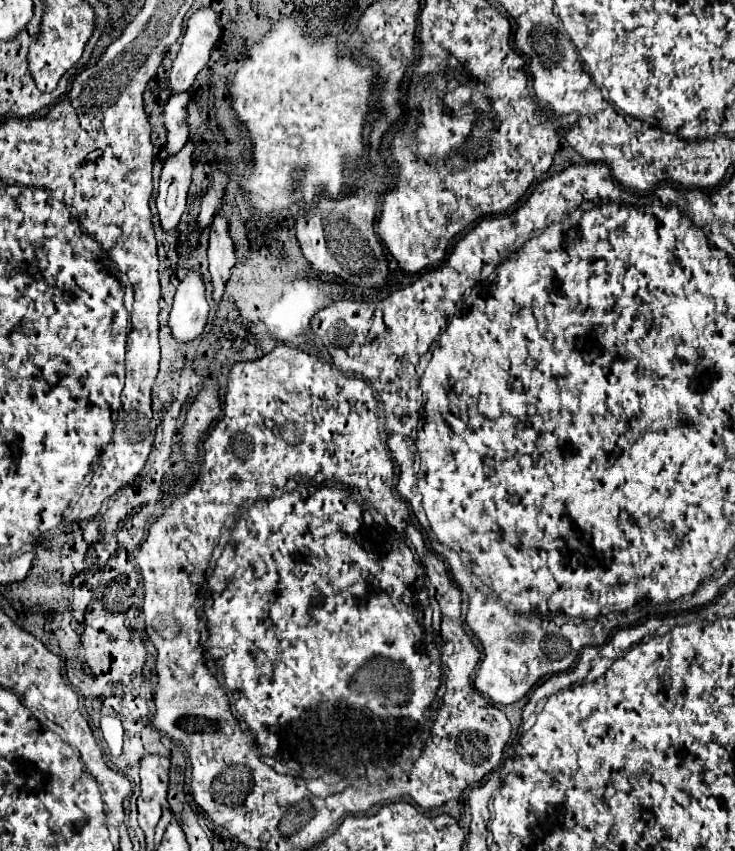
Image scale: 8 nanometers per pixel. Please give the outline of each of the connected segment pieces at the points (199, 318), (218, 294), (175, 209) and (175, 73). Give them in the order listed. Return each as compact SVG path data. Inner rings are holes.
M188 271L184 281L178 285L174 295L174 305L168 317L172 337L178 343L188 343L196 339L206 325L208 301L204 281L198 271Z
M216 215L210 225L210 247L208 247L208 271L212 277L212 299L216 305L222 301L224 287L234 263L236 255L234 243L228 235L228 221Z
M186 143L180 153L168 157L164 163L156 197L156 209L162 231L172 231L180 223L180 217L186 209L186 195L192 175L192 153L194 145Z
M204 7L192 13L192 17L188 19L180 51L168 73L170 93L192 89L196 75L208 63L210 51L220 37L220 27L216 23L216 17L218 15L212 7Z

